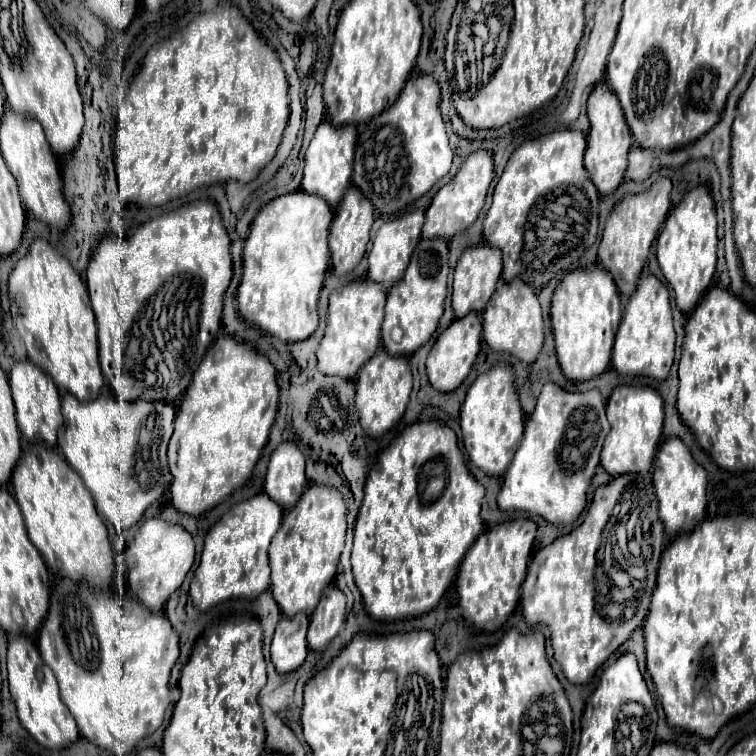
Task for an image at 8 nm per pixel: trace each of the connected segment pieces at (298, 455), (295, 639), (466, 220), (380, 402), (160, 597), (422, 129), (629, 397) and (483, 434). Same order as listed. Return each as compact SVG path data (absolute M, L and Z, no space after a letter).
M280 443L270 457L264 493L284 511L292 509L308 485L304 473L304 455L294 443Z
M298 613L292 619L288 617L280 619L270 649L272 663L278 673L292 673L304 663L308 655L306 631L308 631L308 615L304 613Z
M476 151L472 153L462 167L458 169L458 173L432 197L432 203L426 211L426 223L422 229L422 237L440 237L444 241L452 241L452 237L456 233L466 231L476 219L480 209L484 207L486 195L488 195L488 187L494 179L494 163L492 163L492 153L488 151Z
M380 349L360 371L356 383L356 411L362 429L370 437L380 437L390 431L404 415L412 393L412 373L406 357L392 357Z
M146 519L124 553L130 591L144 607L152 609L152 613L162 611L168 597L182 585L186 573L190 571L194 555L192 535L184 527L166 523L162 519Z
M416 75L406 81L398 101L386 109L384 113L376 115L370 123L366 123L358 135L356 143L356 161L354 161L354 175L352 183L368 197L374 209L380 215L392 215L406 209L410 203L426 195L448 171L452 165L452 149L448 145L446 125L440 115L440 87L430 75Z
M620 385L614 389L612 397L608 399L606 415L612 429L604 441L602 467L612 477L618 477L624 473L646 475L652 469L652 461L662 437L662 423L664 423L662 397L650 387Z
M496 365L490 371L476 377L476 381L470 385L466 393L460 411L460 427L470 461L476 467L480 467L486 475L496 475L496 477L504 475L524 433L524 415L514 389L512 367Z

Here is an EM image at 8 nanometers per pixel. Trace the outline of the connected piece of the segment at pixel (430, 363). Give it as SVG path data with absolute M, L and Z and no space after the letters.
M470 313L462 319L456 319L446 331L442 331L442 335L434 343L426 359L426 373L430 385L440 393L450 393L458 389L474 365L474 359L480 351L480 341L482 341L482 317L478 313Z

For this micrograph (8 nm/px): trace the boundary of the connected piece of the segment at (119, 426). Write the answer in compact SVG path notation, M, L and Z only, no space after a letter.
M70 393L62 397L64 425L58 429L58 447L92 493L98 513L106 515L118 533L138 523L132 507L132 495L138 489L136 479L132 479L132 467L136 463L136 451L140 451L136 435L132 433L136 433L144 417L144 409L138 407L140 405L124 405L116 401L116 397L98 397L96 401L76 401Z

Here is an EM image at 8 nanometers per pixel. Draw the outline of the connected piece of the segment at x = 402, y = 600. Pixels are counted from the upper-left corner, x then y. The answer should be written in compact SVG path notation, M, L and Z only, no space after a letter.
M438 421L414 423L390 443L368 473L364 501L354 527L352 573L368 615L380 621L402 621L420 617L440 603L458 573L464 553L484 529L480 517L482 499L484 487L470 475L456 433L450 427Z

